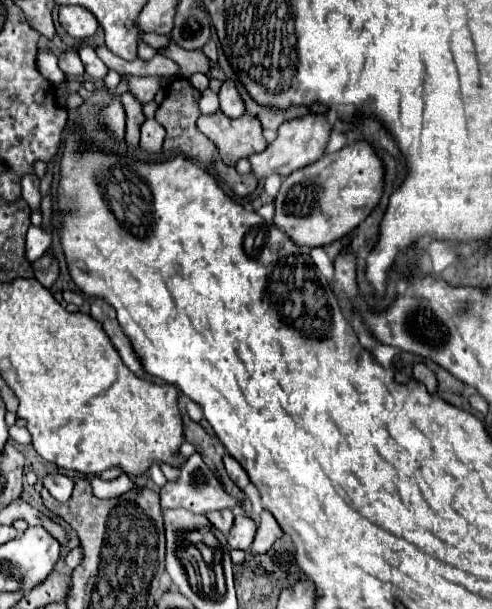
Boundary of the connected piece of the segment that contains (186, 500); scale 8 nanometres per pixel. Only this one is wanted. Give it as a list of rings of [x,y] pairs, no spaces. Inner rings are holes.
[[[195,452],[191,454],[181,466],[179,466],[179,478],[177,482],[167,482],[163,488],[161,488],[161,506],[163,508],[185,508],[189,512],[195,512],[195,514],[207,514],[211,510],[223,510],[223,508],[233,508],[237,506],[239,502],[235,502],[235,498],[231,498],[221,482],[217,482],[217,476],[205,466],[203,458]]]

